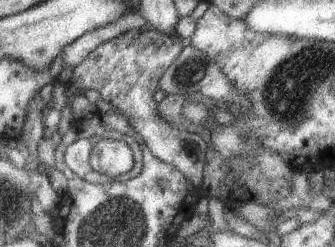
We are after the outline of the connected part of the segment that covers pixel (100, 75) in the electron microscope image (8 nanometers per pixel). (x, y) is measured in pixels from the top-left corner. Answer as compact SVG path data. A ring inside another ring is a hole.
M129 30L112 40L102 42L97 46L78 66L73 68L70 84L76 90L86 91L92 89L101 94L101 98L108 100L116 110L120 111L130 122L132 128L140 134L143 147L150 149L160 160L167 162L170 166L178 169L191 182L193 192L203 193L203 172L206 157L210 150L199 133L181 131L166 122L158 112L158 103L154 102L154 93L160 89L159 82L168 65L180 54L183 49L182 38L176 32L169 35L157 31Z

